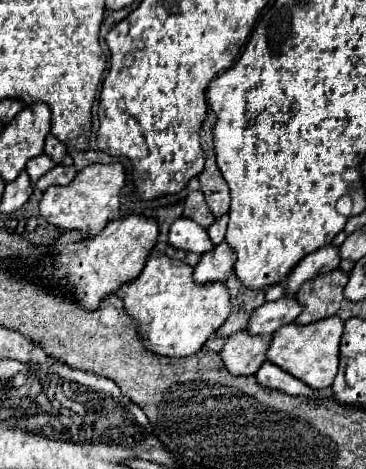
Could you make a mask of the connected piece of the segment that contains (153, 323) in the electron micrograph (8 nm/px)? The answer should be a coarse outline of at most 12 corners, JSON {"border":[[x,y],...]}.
{"border":[[153,253],[119,289],[157,355],[197,353],[229,317],[225,283]]}

